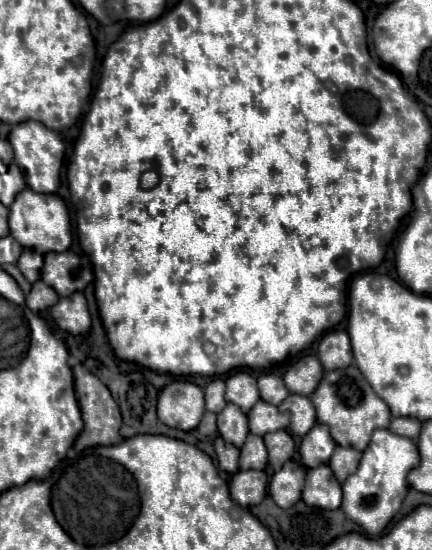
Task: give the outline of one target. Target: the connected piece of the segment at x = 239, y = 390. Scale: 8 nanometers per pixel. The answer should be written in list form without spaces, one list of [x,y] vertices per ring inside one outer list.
[[[236,372],[226,380],[226,400],[236,404],[244,414],[260,400],[256,380],[246,372]]]

